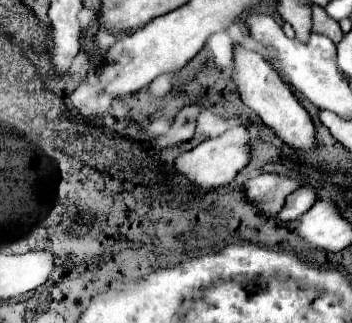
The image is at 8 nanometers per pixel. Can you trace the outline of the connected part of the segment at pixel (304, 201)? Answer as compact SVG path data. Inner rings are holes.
M297 188L287 196L283 210L277 214L279 222L297 220L303 212L307 212L315 204L315 190L313 188Z

